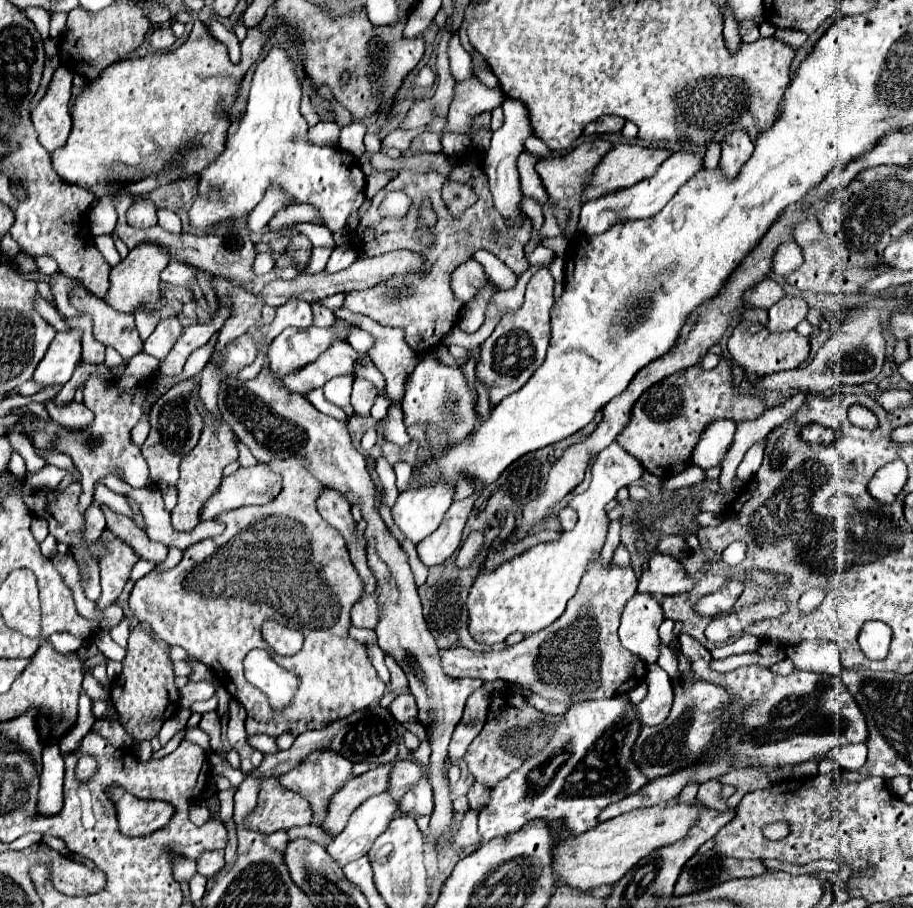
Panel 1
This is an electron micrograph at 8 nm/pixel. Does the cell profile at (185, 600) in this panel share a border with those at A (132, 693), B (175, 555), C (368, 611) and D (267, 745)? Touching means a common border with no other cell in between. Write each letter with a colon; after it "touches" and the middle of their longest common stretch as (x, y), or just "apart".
A: touches (155, 633)
B: touches (173, 566)
C: touches (352, 607)
D: touches (263, 734)

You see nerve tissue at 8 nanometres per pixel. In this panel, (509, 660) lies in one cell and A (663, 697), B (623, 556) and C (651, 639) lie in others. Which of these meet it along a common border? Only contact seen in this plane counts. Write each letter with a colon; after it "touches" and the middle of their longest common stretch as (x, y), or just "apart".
A: touches (646, 672)
B: touches (620, 566)
C: touches (620, 639)

